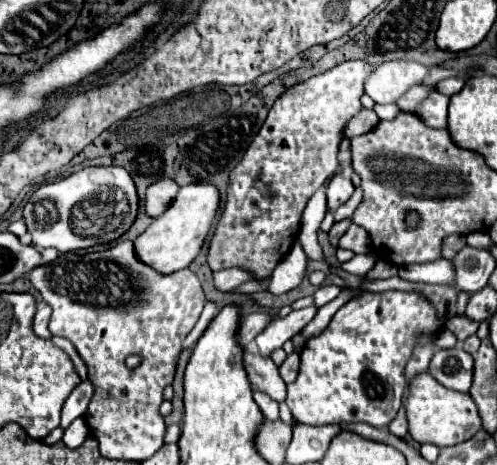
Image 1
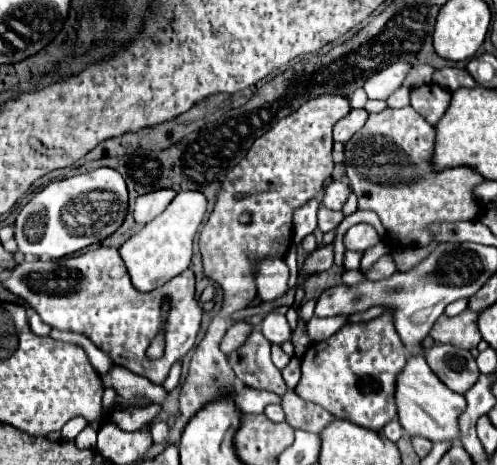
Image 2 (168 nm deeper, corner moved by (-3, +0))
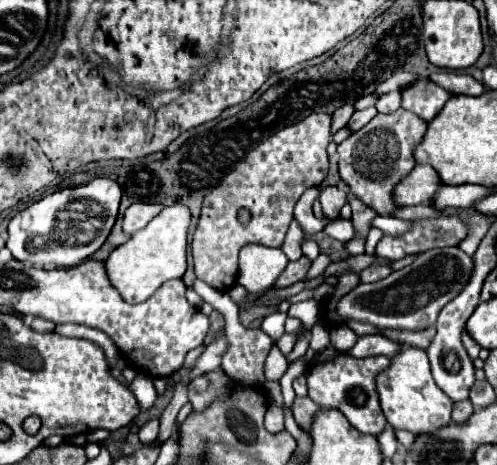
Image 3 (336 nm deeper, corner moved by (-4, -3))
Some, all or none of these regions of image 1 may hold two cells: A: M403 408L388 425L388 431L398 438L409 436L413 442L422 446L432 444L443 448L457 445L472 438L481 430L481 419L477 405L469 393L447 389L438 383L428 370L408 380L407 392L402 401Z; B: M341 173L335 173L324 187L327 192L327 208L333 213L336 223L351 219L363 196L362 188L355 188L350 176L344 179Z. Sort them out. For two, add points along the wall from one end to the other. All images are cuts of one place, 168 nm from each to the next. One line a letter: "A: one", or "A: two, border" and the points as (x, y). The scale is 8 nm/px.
A: two, border (403, 407), (406, 421), (408, 434)
B: two, border (355, 188), (352, 194), (334, 213)

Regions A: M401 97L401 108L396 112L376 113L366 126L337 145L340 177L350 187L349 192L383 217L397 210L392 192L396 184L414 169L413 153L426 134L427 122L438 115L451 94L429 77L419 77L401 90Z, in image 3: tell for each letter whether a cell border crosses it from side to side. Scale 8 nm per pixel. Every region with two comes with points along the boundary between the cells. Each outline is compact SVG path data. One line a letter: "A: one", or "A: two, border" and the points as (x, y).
A: two, border (401, 107), (412, 111), (426, 123)

